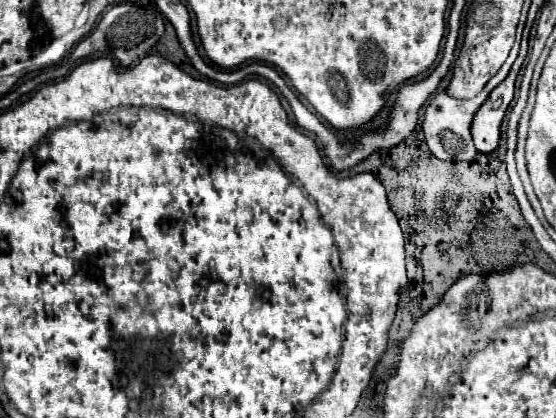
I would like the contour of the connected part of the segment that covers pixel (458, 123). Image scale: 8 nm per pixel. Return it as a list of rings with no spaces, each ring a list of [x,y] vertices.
[[[520,22],[520,28],[518,28],[518,34],[516,34],[516,42],[514,42],[514,48],[508,56],[508,60],[504,62],[504,66],[500,68],[500,72],[486,84],[486,88],[472,100],[456,100],[448,94],[436,94],[430,104],[426,106],[426,112],[424,112],[424,122],[422,122],[422,130],[424,130],[424,136],[426,136],[426,144],[430,148],[430,152],[438,158],[438,160],[444,160],[444,162],[470,162],[474,160],[474,156],[478,154],[474,142],[472,142],[472,134],[470,134],[470,124],[472,124],[472,118],[474,114],[478,112],[478,108],[484,104],[484,100],[488,98],[488,94],[508,76],[508,70],[512,66],[512,62],[516,60],[518,56],[518,46],[520,46],[520,34],[522,34],[522,22]]]

